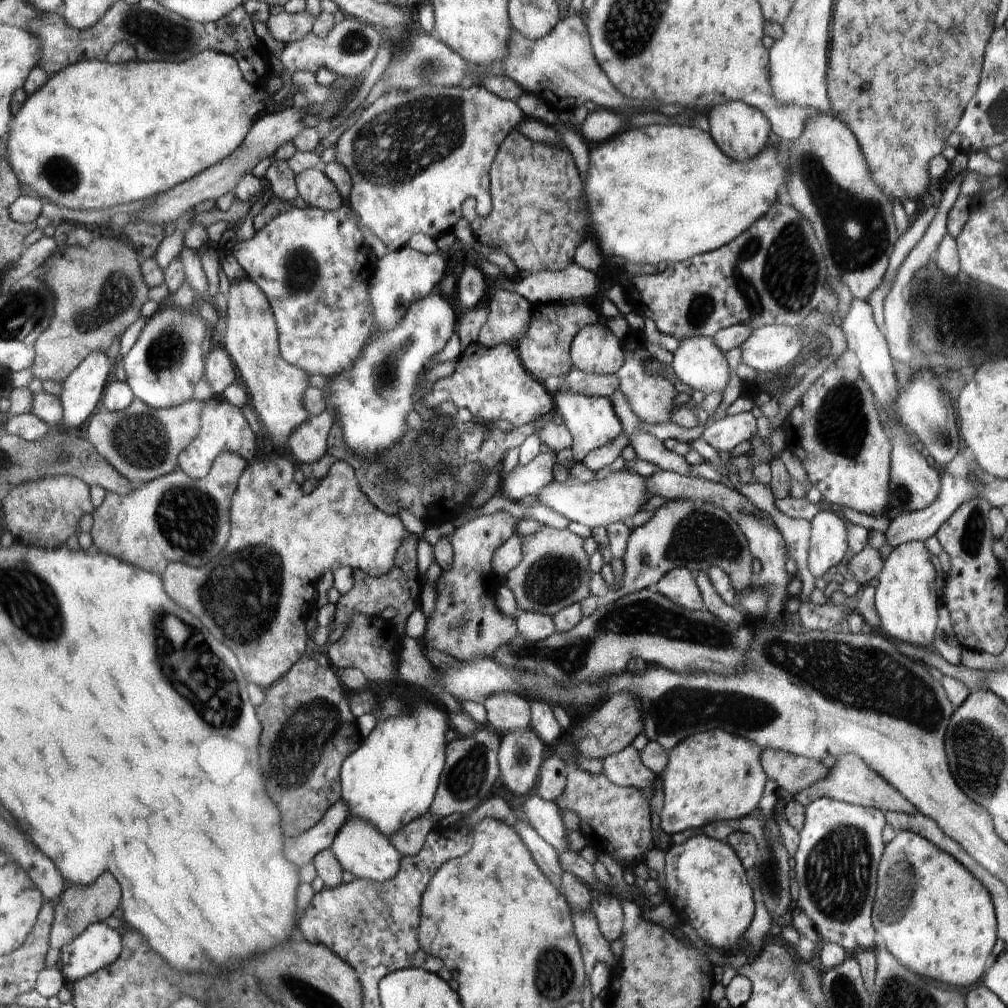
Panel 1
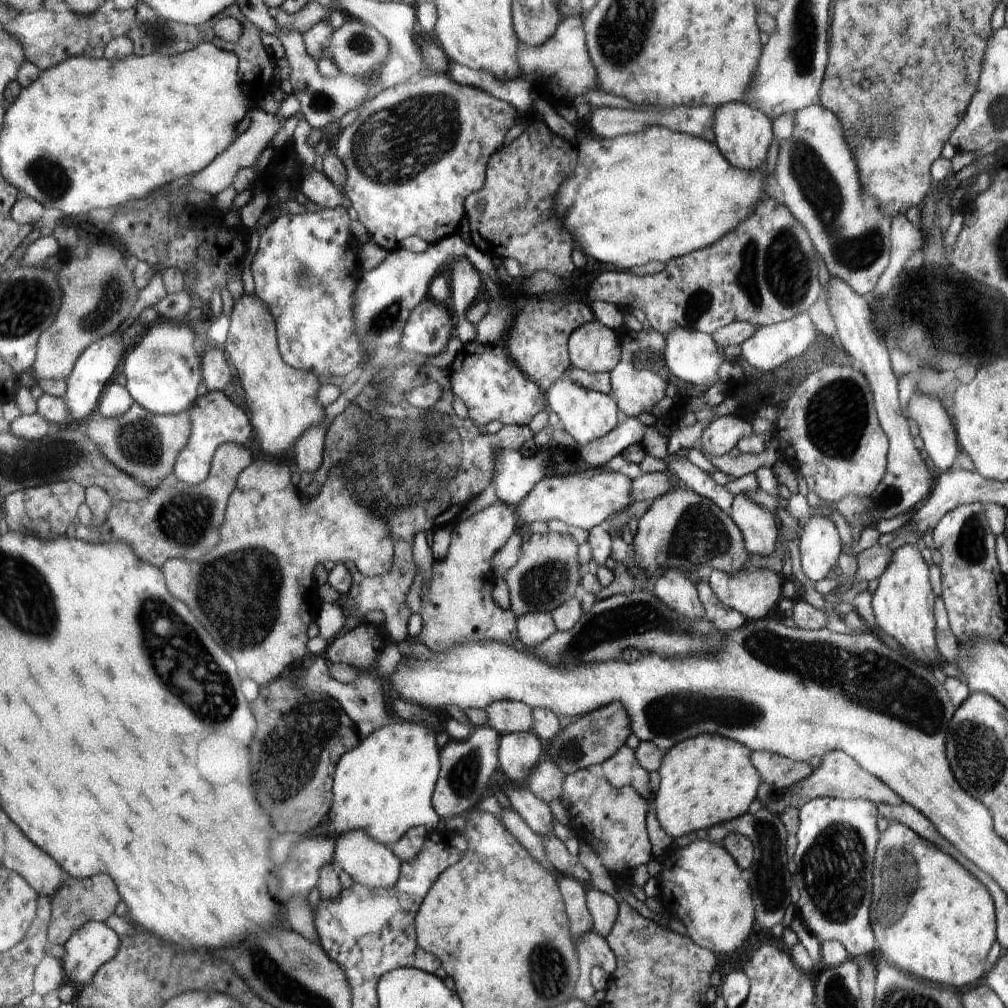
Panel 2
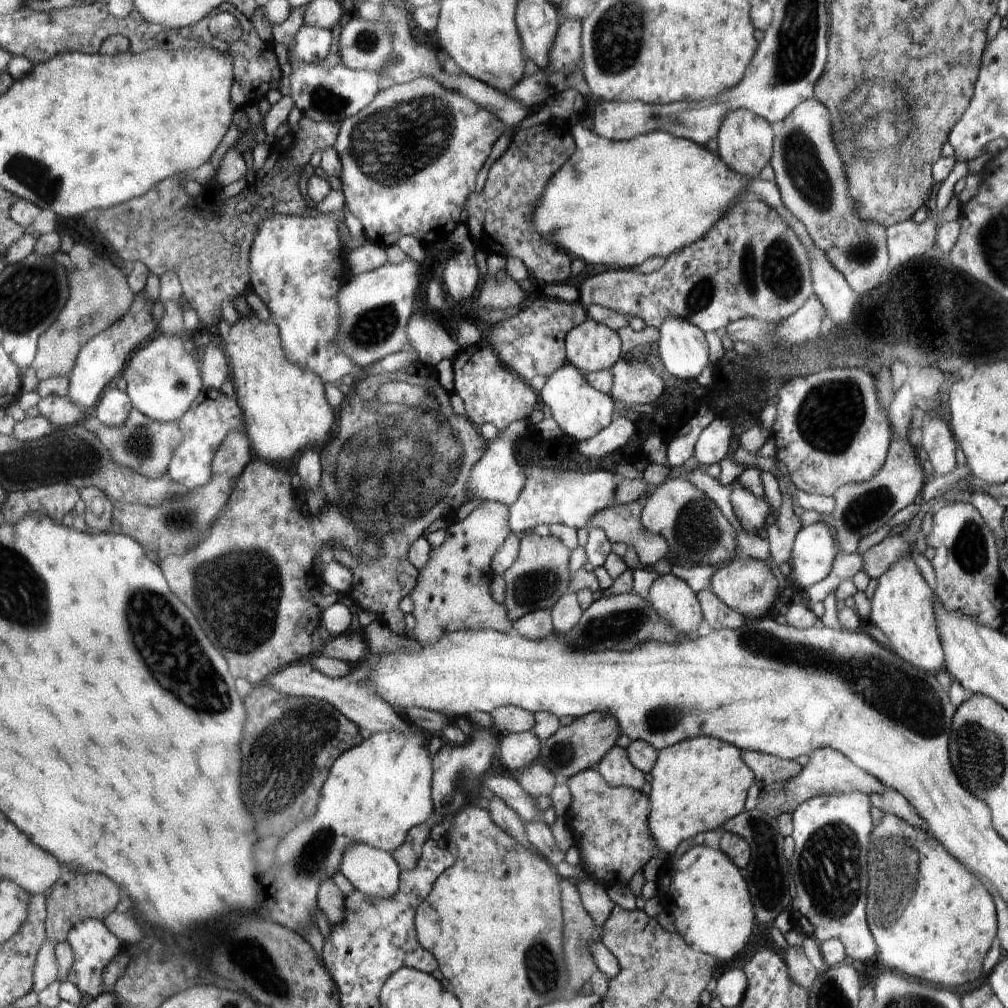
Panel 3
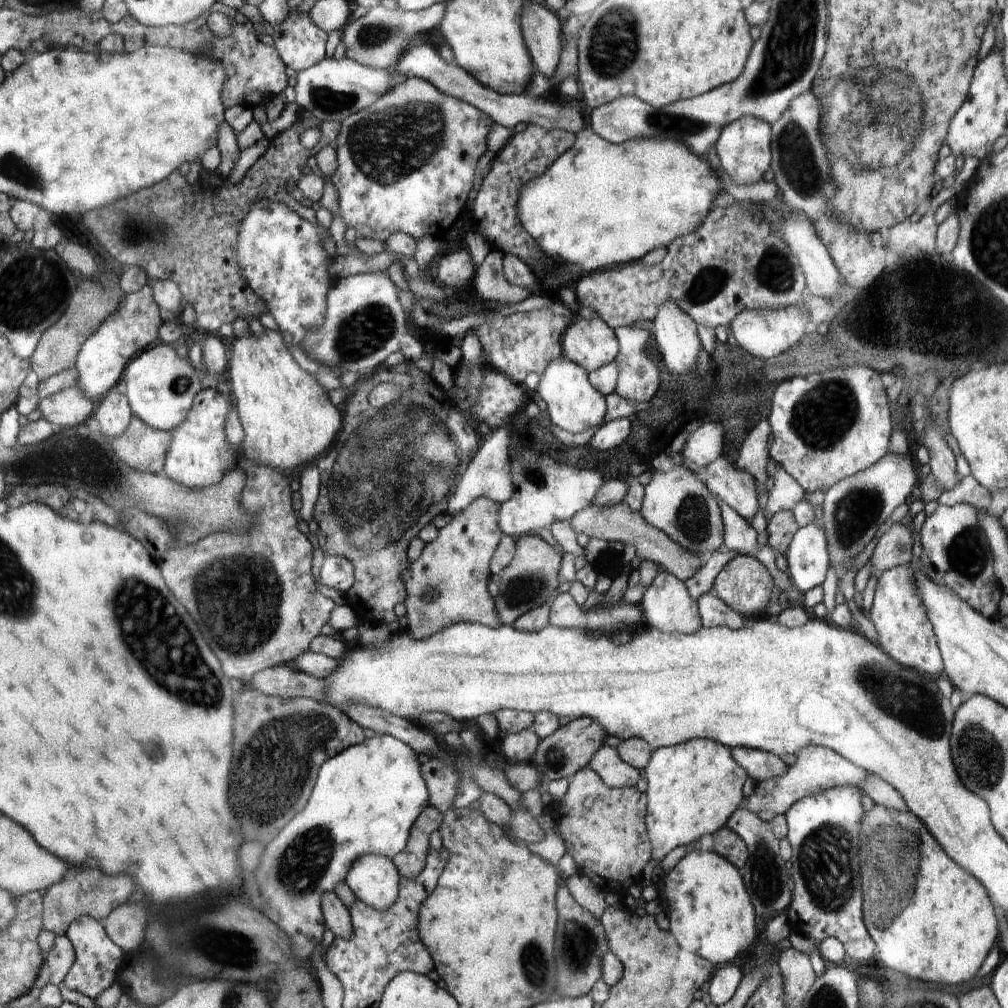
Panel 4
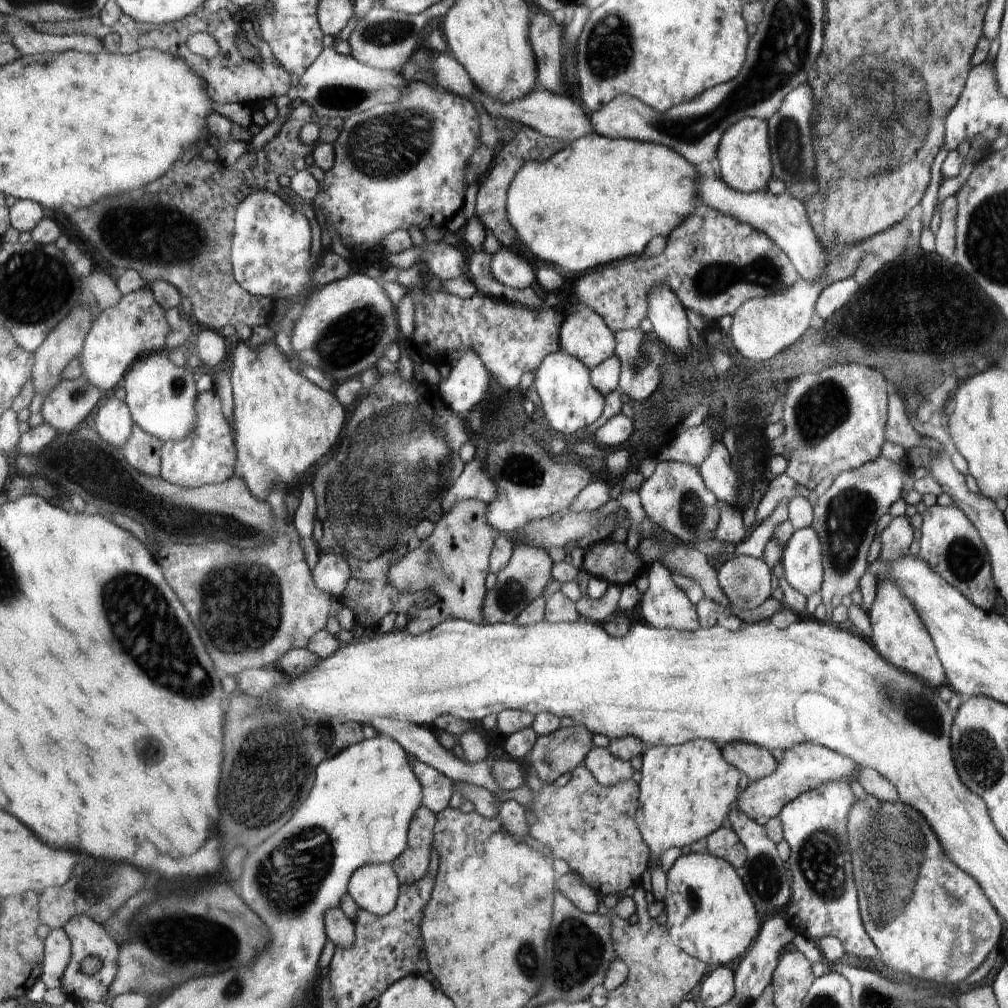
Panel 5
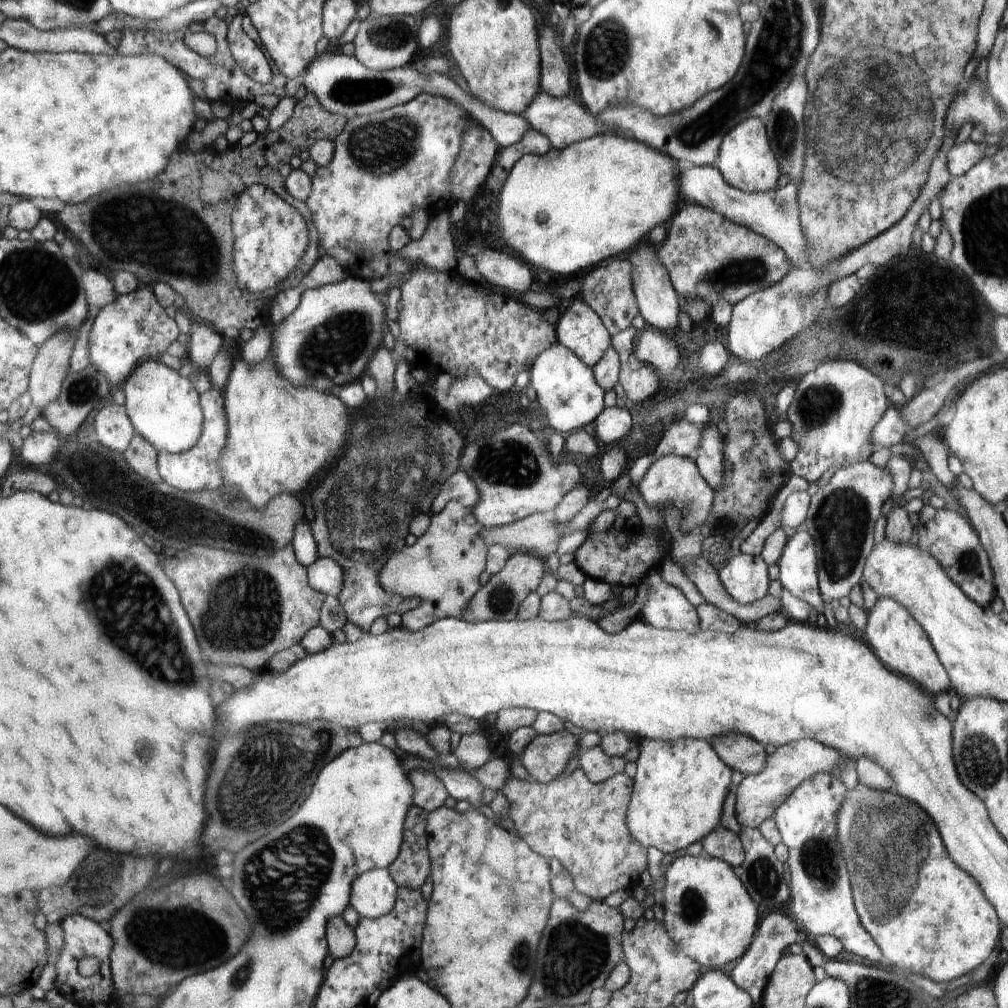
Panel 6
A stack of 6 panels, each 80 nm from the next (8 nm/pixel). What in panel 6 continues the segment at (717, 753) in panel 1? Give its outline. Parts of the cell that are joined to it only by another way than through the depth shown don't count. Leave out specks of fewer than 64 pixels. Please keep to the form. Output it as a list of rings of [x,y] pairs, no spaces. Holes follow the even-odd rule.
[[[637,739],[639,757],[633,796],[627,813],[627,827],[638,843],[646,848],[658,848],[665,855],[674,855],[676,850],[690,846],[692,842],[702,841],[710,830],[720,824],[722,806],[728,794],[732,770],[717,755],[713,745],[702,739],[680,739],[674,743],[661,740]]]

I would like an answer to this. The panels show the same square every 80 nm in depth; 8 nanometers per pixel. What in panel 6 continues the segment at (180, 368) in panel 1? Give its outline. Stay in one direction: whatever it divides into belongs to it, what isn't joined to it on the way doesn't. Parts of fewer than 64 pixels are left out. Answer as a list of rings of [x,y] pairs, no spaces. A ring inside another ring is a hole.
[[[160,360],[142,363],[125,382],[126,405],[135,429],[160,450],[179,453],[192,448],[200,439],[204,410],[198,402],[190,377],[181,376]]]

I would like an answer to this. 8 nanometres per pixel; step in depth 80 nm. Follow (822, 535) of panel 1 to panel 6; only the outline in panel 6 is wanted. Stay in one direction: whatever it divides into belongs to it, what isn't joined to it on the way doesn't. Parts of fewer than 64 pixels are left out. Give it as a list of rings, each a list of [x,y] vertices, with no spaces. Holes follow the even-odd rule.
[[[808,531],[796,532],[788,539],[777,565],[784,589],[806,601],[816,613],[828,613],[819,588],[818,552],[814,536]]]

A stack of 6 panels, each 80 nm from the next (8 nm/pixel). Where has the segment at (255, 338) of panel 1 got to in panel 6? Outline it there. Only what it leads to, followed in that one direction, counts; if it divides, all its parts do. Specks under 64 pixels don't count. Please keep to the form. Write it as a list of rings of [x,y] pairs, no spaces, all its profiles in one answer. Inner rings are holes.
[[[242,357],[238,359],[231,368],[223,396],[229,424],[229,440],[221,459],[222,488],[230,498],[244,497],[257,509],[263,510],[273,496],[282,492],[300,492],[318,472],[318,468],[326,468],[330,460],[334,460],[346,440],[350,418],[346,412],[347,406],[340,402],[336,391],[297,387],[279,371],[272,360],[266,359],[258,365],[250,365]]]

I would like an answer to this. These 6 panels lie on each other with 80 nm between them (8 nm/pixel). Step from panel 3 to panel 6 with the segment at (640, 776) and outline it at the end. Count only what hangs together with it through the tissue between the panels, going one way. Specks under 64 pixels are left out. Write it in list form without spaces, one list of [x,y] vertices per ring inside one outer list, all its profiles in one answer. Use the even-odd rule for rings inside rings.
[[[586,748],[579,756],[581,769],[594,783],[604,783],[614,775],[624,773],[626,760],[624,757],[613,757],[603,751],[603,748]]]

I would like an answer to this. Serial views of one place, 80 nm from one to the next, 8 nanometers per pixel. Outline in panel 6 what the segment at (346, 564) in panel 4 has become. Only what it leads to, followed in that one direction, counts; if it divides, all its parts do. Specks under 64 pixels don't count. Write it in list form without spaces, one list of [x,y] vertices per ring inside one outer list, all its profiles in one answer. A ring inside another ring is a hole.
[[[318,557],[307,566],[309,583],[318,592],[337,597],[343,590],[343,568],[330,557]]]

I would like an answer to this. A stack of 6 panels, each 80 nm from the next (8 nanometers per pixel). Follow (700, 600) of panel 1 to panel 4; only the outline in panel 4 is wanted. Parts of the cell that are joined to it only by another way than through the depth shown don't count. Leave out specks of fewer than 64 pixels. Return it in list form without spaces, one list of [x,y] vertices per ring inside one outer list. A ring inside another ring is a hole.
[[[661,569],[658,572],[653,582],[646,588],[640,604],[648,620],[648,626],[657,628],[661,632],[679,632],[689,635],[698,632],[700,626],[703,626],[700,624],[699,604],[696,604],[690,596],[685,582],[667,570]]]

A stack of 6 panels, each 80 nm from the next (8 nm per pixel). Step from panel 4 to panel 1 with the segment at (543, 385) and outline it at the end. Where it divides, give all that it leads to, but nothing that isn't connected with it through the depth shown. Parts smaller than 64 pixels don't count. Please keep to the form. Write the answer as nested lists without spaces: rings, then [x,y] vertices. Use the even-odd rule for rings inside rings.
[[[555,390],[552,402],[554,402],[553,412],[560,414],[564,426],[568,428],[572,436],[572,449],[576,462],[581,462],[588,452],[614,442],[622,434],[621,420],[618,420],[619,417],[614,414],[614,406],[610,404],[610,399],[608,398]]]

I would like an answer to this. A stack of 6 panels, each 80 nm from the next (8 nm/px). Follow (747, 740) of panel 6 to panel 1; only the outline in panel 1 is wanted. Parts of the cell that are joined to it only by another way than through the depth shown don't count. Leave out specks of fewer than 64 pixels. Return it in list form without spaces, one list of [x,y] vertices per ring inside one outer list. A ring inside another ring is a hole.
[[[763,749],[761,764],[770,780],[776,781],[781,793],[787,796],[828,778],[830,772],[818,760],[802,758],[784,750]]]

